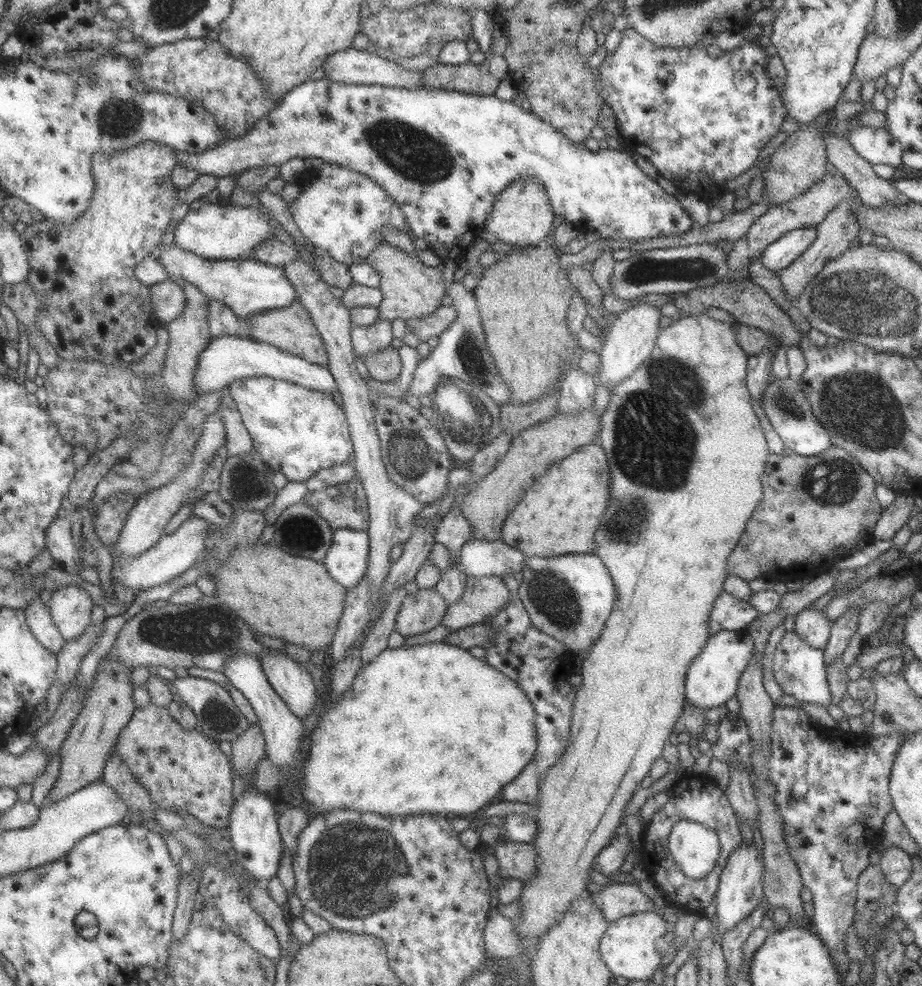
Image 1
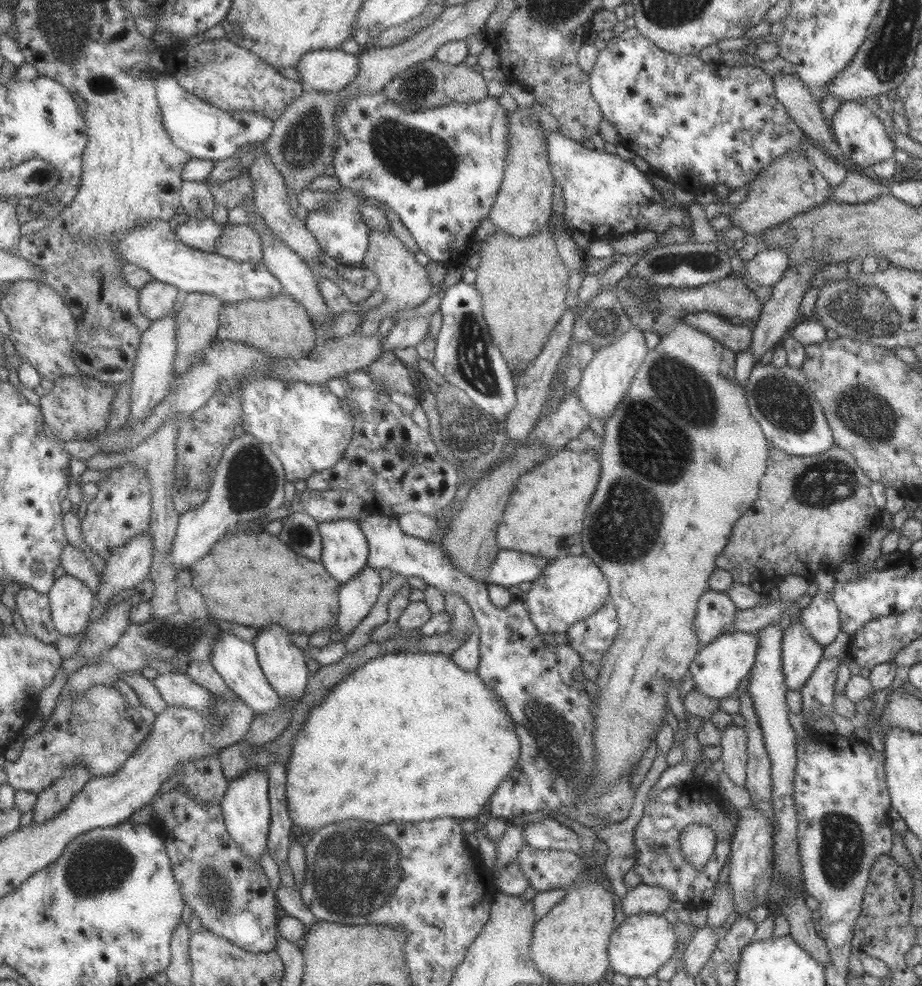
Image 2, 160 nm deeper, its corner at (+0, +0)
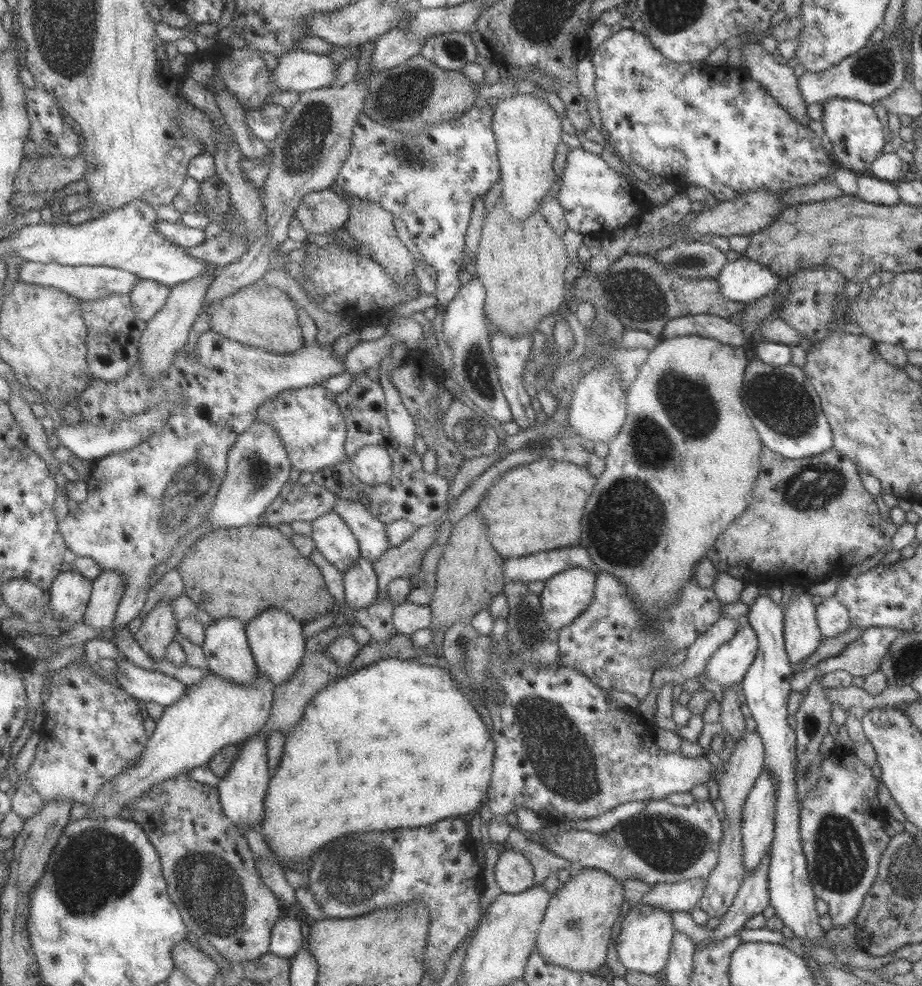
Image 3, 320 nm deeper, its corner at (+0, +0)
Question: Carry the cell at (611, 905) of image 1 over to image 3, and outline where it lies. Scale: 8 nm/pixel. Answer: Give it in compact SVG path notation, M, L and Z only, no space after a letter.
M694 878L674 883L657 883L649 885L650 891L643 895L641 901L655 908L670 912L690 912L697 901L702 898L706 882Z

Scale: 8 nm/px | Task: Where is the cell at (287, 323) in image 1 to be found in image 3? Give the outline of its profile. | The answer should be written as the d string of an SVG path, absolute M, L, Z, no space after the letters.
M267 283L246 286L225 300L217 300L207 308L206 313L215 332L273 354L291 354L307 344L297 304L283 290Z

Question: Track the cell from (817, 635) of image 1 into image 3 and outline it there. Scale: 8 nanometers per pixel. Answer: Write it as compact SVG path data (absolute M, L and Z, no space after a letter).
M833 596L817 604L815 618L822 638L835 638L850 627L848 610Z

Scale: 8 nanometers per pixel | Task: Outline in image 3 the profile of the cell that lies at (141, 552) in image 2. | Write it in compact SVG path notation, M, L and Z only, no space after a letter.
M117 571L103 572L103 575L94 581L90 605L87 607L86 616L83 617L82 622L97 630L113 630L116 626L115 619L117 618L119 603L125 596L126 587L127 579L121 573L117 573Z

